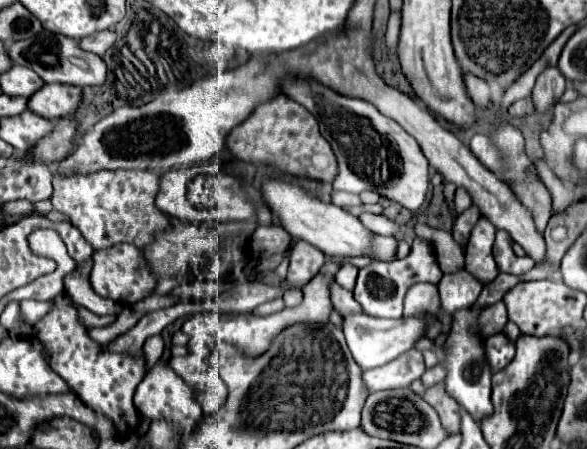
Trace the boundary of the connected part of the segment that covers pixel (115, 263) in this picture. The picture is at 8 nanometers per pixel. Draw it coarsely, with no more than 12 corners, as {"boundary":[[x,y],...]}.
{"boundary":[[115,244],[93,254],[91,286],[135,306],[157,286],[143,252]]}

